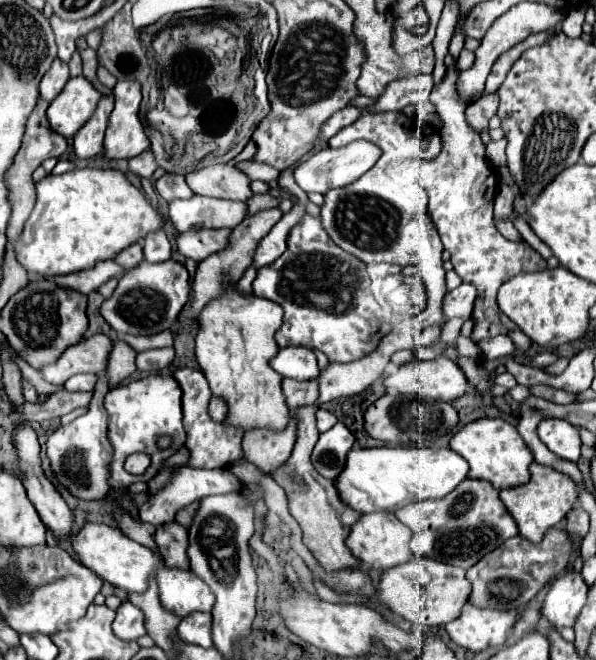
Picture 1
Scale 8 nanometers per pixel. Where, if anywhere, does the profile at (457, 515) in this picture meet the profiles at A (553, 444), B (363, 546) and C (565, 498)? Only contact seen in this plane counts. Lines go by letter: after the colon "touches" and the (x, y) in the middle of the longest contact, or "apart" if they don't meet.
A: apart
B: touches (403, 523)
C: touches (509, 512)

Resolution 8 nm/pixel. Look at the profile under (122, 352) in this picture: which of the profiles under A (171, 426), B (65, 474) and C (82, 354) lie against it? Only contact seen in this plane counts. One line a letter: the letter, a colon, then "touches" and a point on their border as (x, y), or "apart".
A: touches (119, 384)
B: touches (108, 378)
C: touches (107, 356)

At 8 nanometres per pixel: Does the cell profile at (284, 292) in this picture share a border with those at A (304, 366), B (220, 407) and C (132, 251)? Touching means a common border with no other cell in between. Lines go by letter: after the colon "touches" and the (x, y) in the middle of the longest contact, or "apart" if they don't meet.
A: touches (296, 345)
B: apart
C: apart

